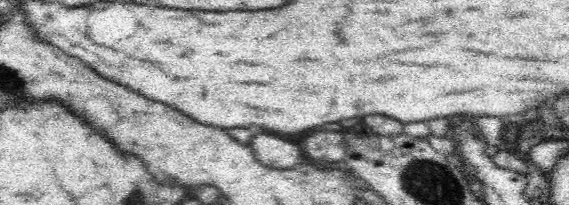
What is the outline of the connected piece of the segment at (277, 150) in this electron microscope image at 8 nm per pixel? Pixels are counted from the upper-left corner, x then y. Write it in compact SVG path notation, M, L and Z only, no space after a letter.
M269 134L254 136L249 146L261 165L273 169L288 170L299 165L303 160L301 148L297 144L277 136L269 136Z

